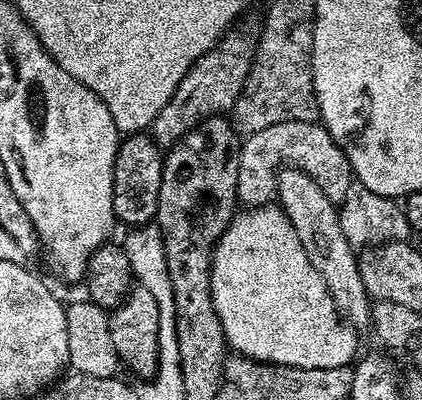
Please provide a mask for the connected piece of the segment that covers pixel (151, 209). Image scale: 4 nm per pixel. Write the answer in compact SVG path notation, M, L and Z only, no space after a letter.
M139 132L123 137L118 143L116 164L112 172L112 208L123 227L133 228L151 223L158 213L160 176L164 154L149 133Z

